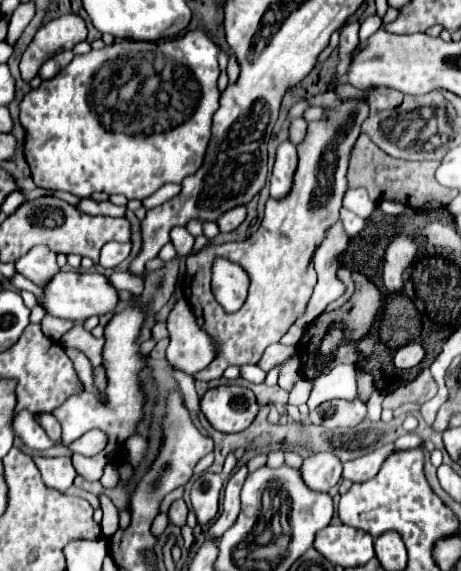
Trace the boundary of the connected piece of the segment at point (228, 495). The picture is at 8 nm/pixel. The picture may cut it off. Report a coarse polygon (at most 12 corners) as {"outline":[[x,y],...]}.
{"outline":[[241,465],[225,485],[225,505],[207,537],[221,535],[239,515],[239,491],[247,477]]}

